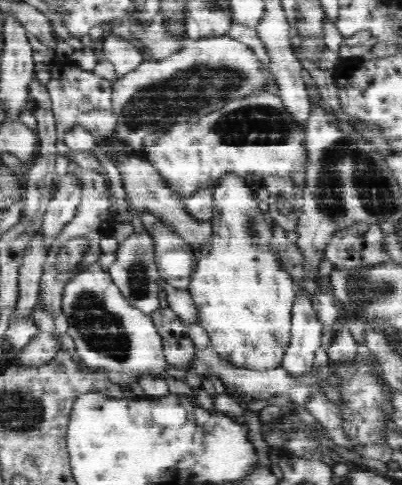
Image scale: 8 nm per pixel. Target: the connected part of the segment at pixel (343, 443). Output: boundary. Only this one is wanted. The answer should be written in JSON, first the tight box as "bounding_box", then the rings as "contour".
{"bounding_box":[304,392,353,449],"contour":[[[322,392],[321,395],[309,399],[304,405],[324,427],[326,435],[335,445],[345,449],[353,449],[353,444],[349,443],[349,439],[346,439],[345,435],[342,435],[340,413],[337,411],[337,404],[328,400]]]}

